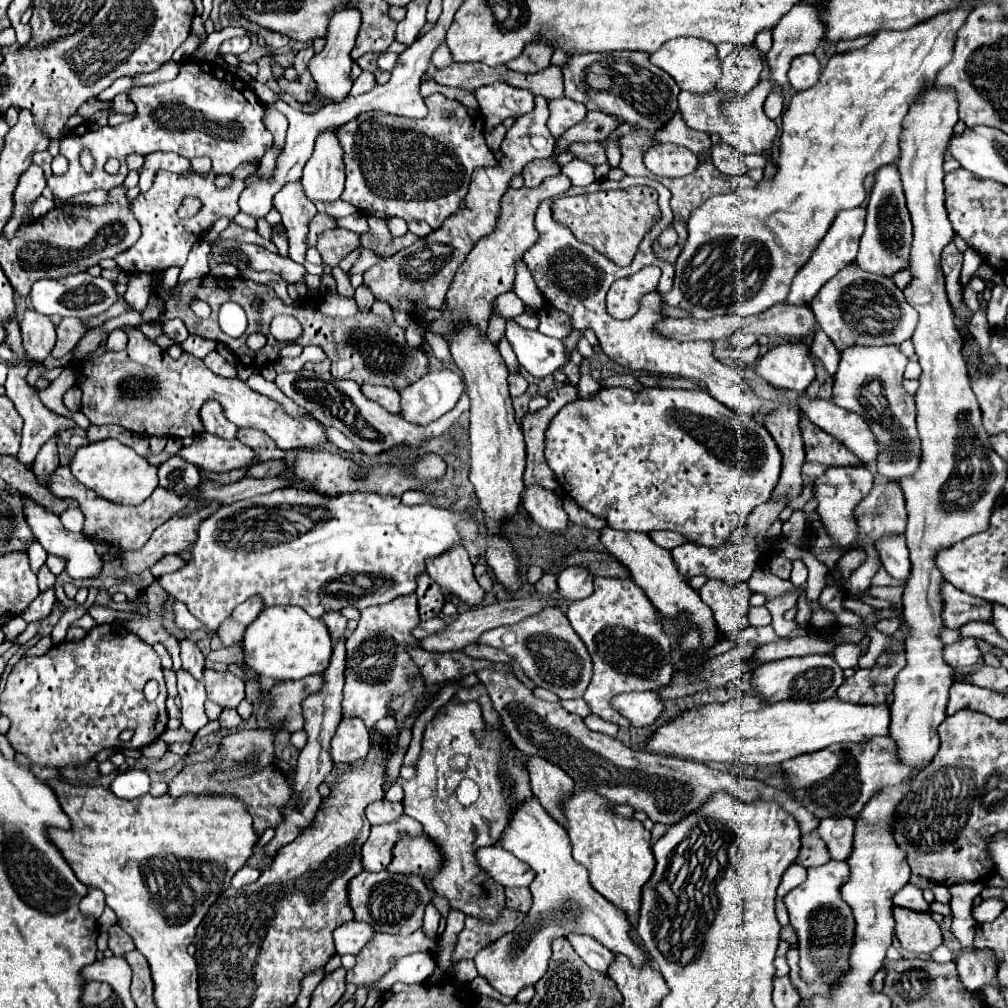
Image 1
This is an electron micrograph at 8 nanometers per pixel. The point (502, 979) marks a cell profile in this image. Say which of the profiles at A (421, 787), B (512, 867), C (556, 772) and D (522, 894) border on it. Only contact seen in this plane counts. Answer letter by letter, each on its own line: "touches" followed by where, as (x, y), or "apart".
A: touches (512, 818)
B: touches (522, 860)
C: touches (547, 812)
D: touches (532, 899)

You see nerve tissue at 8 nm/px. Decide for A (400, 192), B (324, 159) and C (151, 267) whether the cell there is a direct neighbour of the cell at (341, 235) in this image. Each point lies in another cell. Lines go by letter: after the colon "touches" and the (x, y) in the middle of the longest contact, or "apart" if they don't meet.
A: apart
B: apart
C: apart

